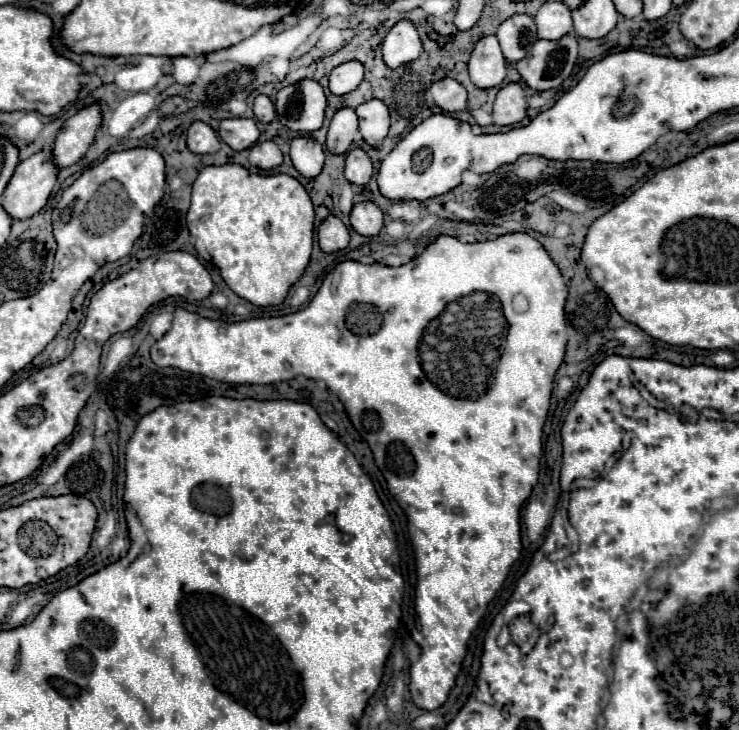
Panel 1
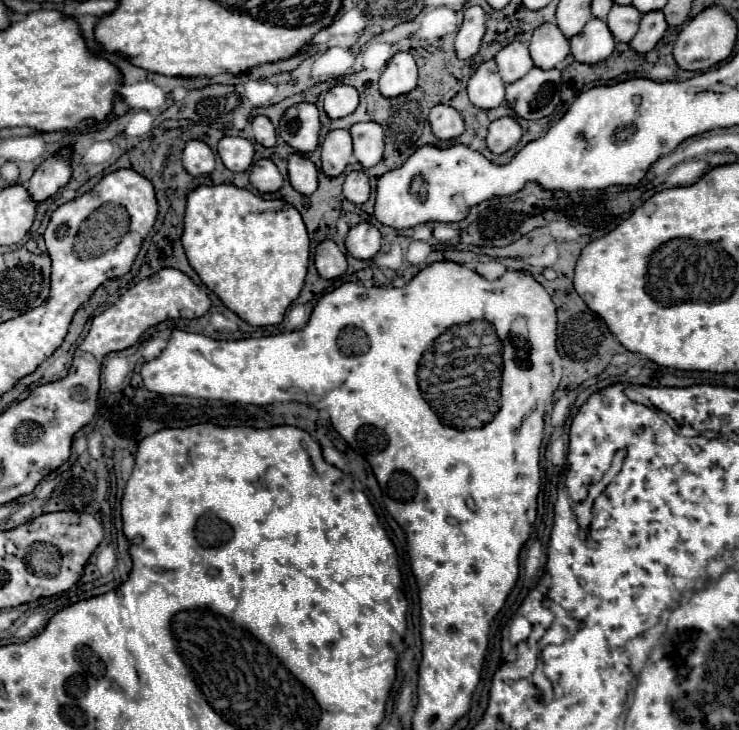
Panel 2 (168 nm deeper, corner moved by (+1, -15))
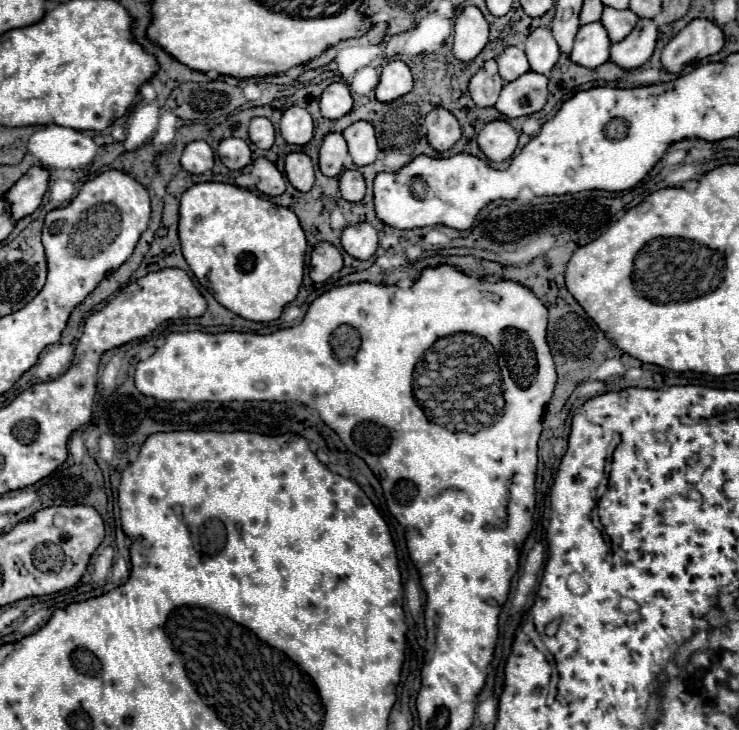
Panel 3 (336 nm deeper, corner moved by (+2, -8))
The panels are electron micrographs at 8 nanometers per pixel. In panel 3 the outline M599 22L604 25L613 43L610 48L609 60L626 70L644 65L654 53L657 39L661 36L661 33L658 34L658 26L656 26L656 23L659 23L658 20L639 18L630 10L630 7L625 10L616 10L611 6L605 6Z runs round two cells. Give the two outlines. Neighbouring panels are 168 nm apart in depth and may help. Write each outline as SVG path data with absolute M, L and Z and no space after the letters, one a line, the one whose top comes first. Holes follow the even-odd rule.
M605 6L602 11L602 17L599 22L602 22L612 43L620 42L626 38L633 28L635 28L639 16L630 10L630 7L625 10L616 10L611 6Z
M639 18L626 38L612 44L609 60L626 70L644 65L654 53L657 39L661 36L656 23L658 20Z

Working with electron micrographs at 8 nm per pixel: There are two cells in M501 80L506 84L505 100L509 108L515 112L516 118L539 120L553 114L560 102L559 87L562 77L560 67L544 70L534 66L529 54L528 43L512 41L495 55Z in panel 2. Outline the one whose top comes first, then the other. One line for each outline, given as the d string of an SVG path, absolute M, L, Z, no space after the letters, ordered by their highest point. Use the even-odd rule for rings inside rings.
M512 41L501 48L494 60L504 84L514 83L534 67L528 43L522 43L522 41Z
M534 66L527 75L506 84L505 100L516 118L539 120L553 114L560 102L560 67L544 70Z

